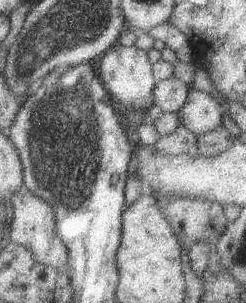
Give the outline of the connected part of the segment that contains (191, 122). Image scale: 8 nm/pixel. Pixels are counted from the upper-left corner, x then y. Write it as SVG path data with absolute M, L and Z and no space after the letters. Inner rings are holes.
M191 90L188 103L177 112L181 123L202 135L218 129L224 123L225 106L210 93Z

